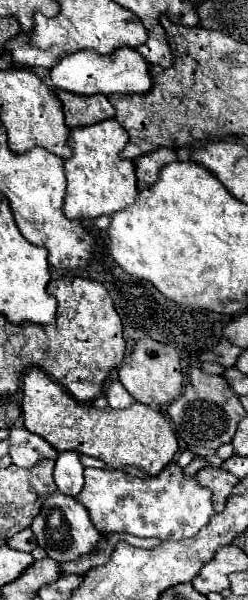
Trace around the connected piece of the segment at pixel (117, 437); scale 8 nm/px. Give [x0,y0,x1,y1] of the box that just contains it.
[22,367,178,475]

